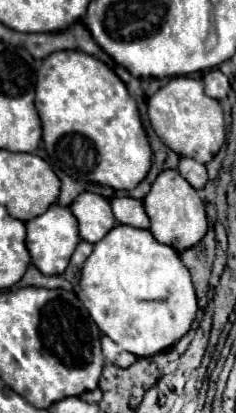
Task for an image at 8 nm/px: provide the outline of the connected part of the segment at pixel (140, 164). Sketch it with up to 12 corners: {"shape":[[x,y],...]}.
{"shape":[[81,50],[37,72],[43,146],[75,180],[151,168],[135,100]]}

